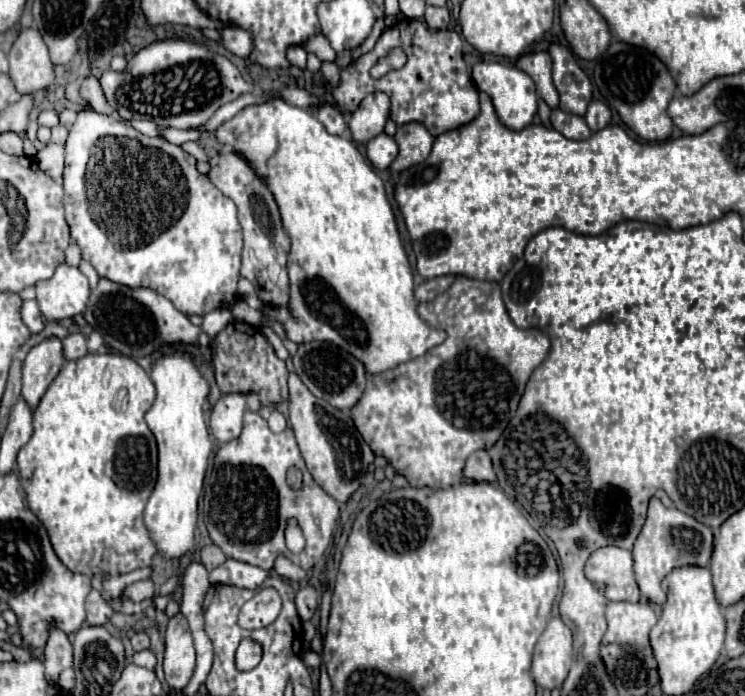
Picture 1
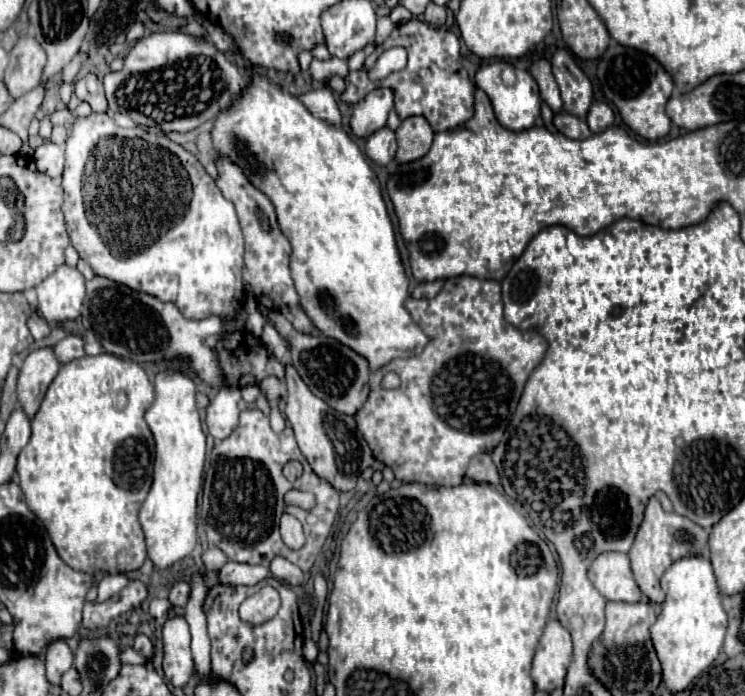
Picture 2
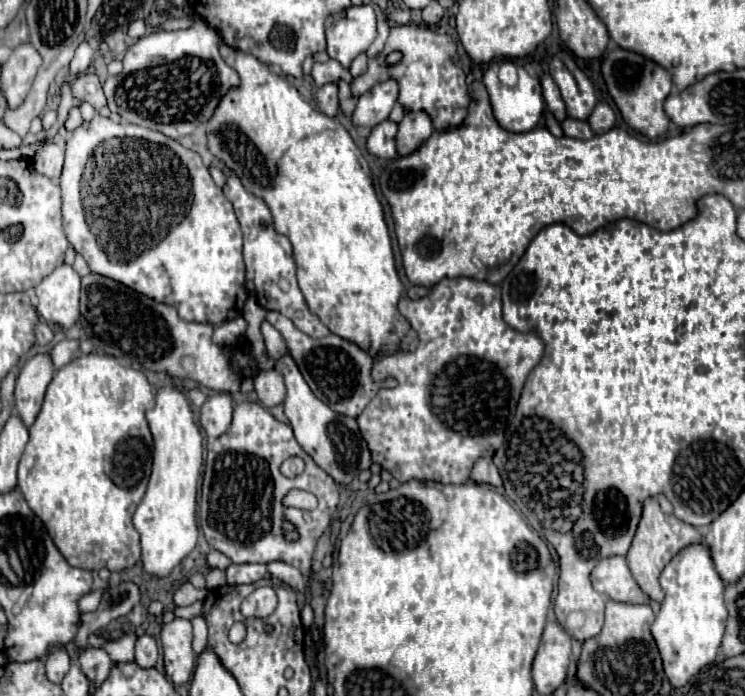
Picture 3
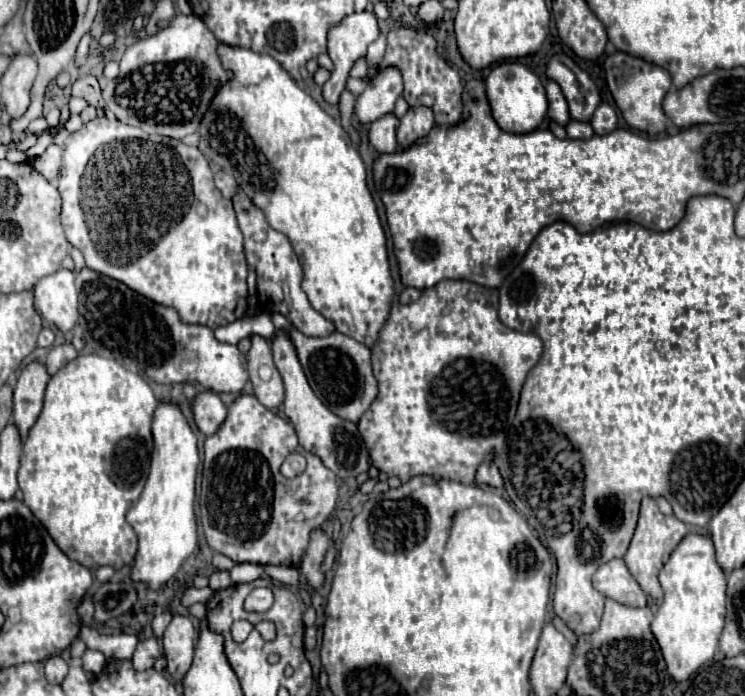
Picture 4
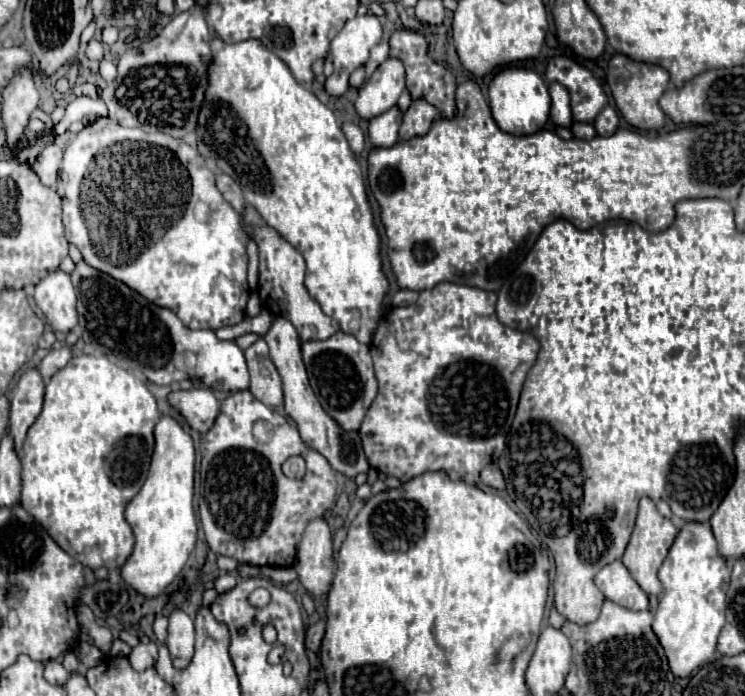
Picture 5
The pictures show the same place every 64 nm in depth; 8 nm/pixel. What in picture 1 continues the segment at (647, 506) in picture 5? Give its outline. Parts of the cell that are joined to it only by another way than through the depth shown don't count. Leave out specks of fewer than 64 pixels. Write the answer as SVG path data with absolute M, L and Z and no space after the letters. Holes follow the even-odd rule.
M658 498L650 500L648 516L642 526L642 532L638 534L632 556L634 556L634 574L636 582L640 586L640 592L654 604L664 604L666 594L660 588L660 582L664 576L682 564L698 564L706 566L712 556L712 542L714 534L710 528L694 520L692 516L686 516L684 512L678 512L676 508L666 508Z

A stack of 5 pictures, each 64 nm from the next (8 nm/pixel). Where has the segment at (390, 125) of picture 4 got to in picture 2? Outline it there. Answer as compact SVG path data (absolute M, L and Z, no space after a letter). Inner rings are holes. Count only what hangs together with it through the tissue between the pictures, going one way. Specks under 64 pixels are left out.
M384 126L384 128L376 130L374 134L370 134L366 140L366 154L380 166L386 166L388 162L392 162L396 156L394 132L388 126Z

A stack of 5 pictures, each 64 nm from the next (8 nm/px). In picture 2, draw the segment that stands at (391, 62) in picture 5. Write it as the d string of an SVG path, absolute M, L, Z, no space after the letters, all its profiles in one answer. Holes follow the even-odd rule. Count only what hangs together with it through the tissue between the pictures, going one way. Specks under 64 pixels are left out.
M376 88L368 92L358 104L354 104L354 112L350 118L352 132L356 136L366 138L378 128L384 128L392 106L394 106L392 88Z

